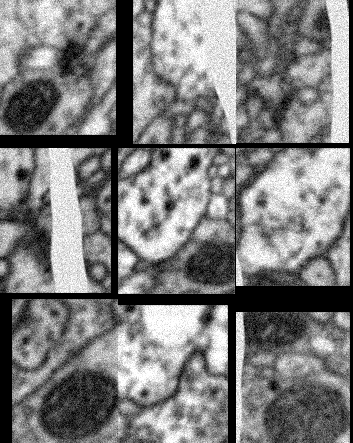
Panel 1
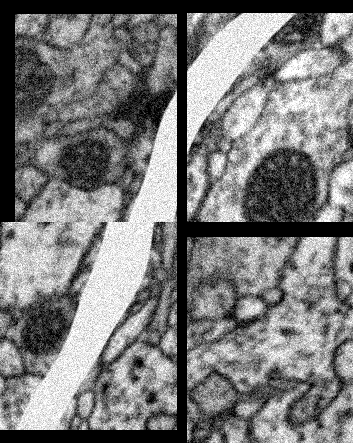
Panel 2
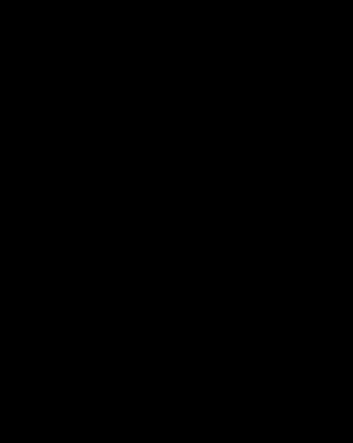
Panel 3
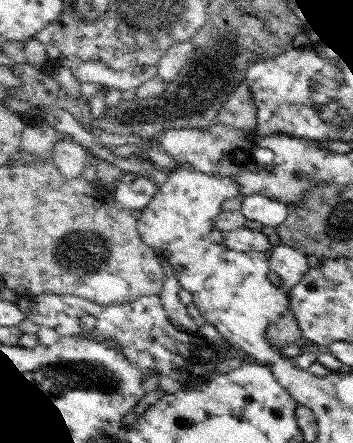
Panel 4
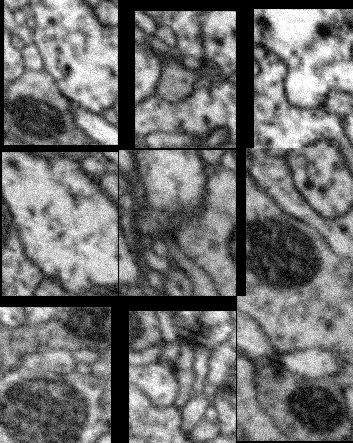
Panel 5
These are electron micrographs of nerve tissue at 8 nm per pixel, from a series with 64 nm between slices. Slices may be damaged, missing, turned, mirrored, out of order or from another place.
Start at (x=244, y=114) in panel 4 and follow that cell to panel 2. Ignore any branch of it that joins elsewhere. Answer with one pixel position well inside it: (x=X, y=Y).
(x=24, y=181)

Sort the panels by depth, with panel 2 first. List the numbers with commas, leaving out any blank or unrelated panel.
2, 5, 1, 4

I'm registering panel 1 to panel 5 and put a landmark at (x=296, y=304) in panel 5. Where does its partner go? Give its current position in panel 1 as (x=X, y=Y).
(x=46, y=0)

